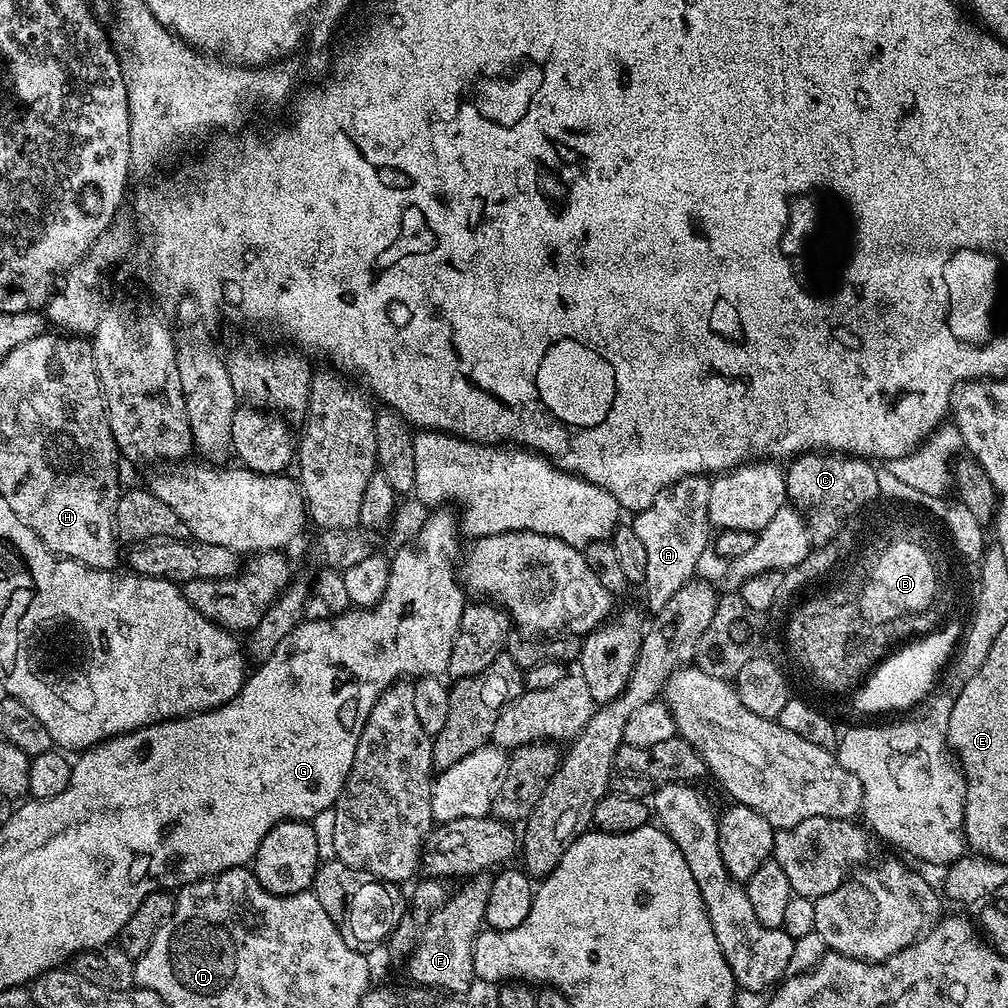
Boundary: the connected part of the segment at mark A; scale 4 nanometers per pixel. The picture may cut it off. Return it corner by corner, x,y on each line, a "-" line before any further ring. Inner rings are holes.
707,475
682,478
672,487
663,488
646,510
635,513
633,520
636,521
631,521
630,527
646,549
646,578
642,588
648,591
648,604
652,610
666,606
666,602
674,598
674,593
697,575
696,567
704,556
704,547
710,544
708,507
711,485
712,480

